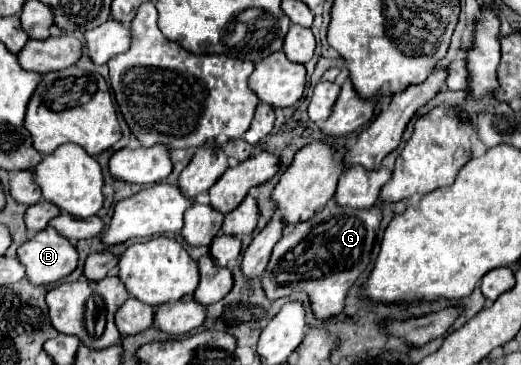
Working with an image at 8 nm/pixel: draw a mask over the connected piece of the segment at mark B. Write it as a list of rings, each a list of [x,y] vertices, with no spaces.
[[[48,226],[18,248],[18,260],[26,266],[26,276],[32,284],[50,284],[78,266],[78,250]]]

